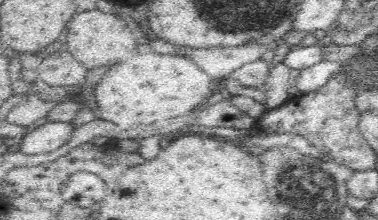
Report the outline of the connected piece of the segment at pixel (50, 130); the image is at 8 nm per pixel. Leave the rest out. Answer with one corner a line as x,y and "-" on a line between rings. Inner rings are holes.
48,122
23,137
19,150
26,155
49,154
65,146
76,130
70,122

